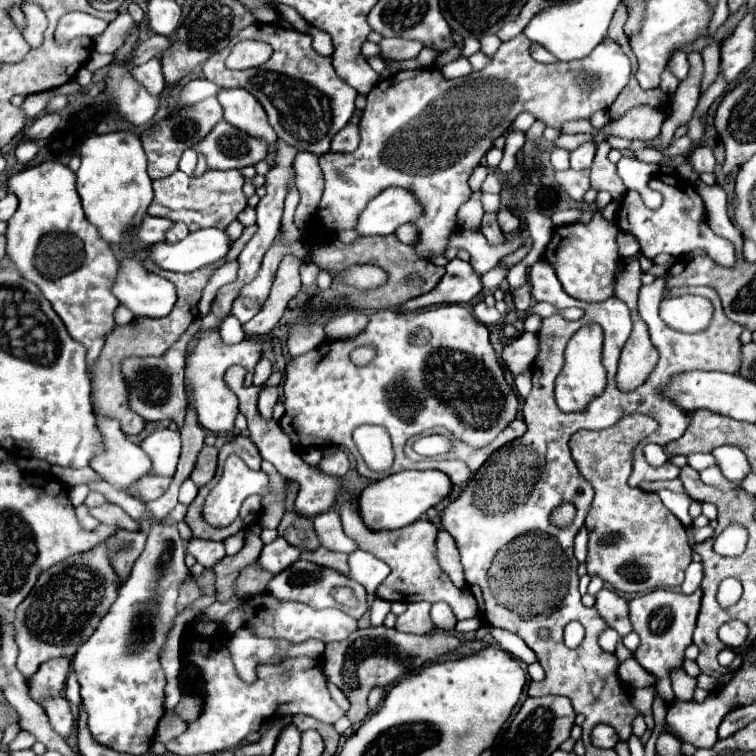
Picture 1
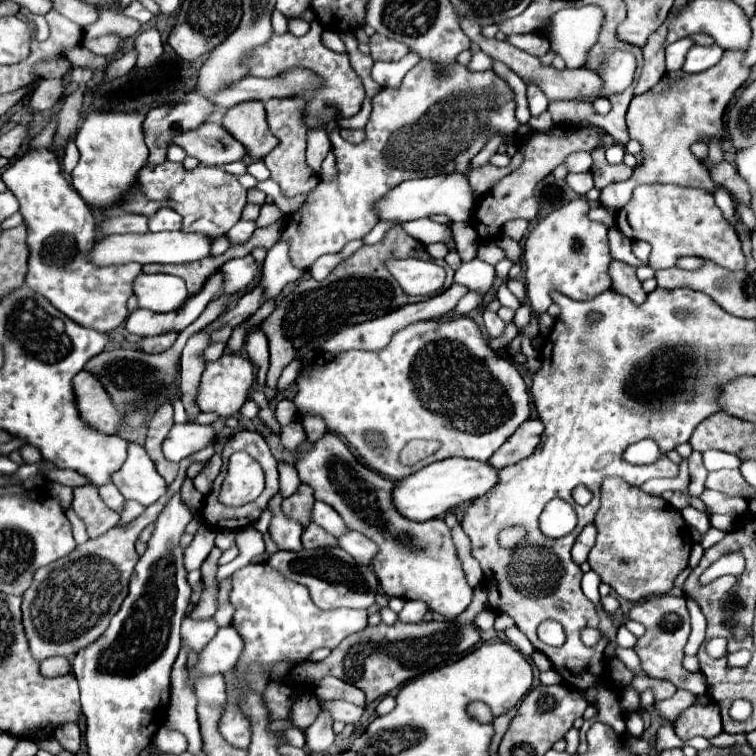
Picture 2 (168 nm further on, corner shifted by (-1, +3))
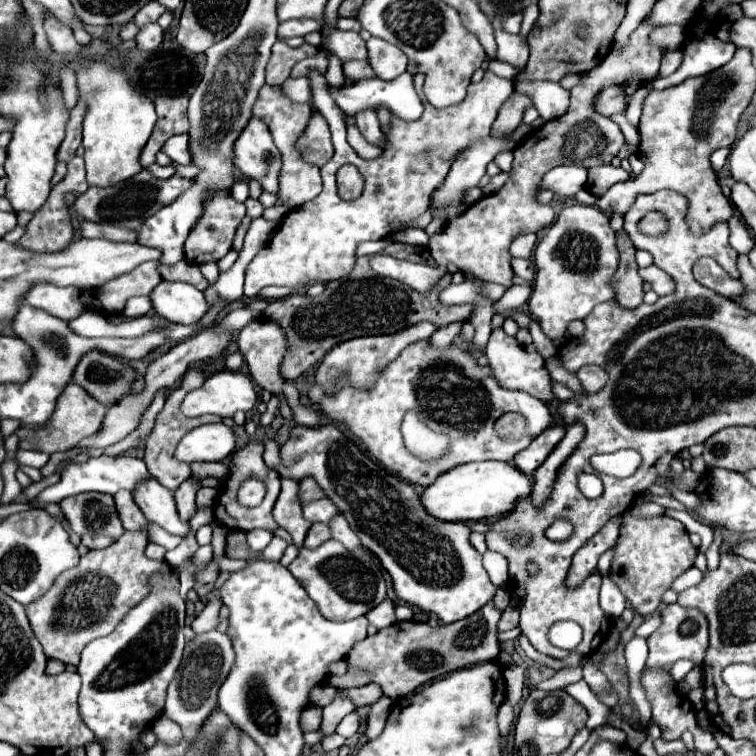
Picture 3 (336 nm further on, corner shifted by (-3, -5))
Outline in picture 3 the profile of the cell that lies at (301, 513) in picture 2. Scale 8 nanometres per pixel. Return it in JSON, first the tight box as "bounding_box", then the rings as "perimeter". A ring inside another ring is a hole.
{"bounding_box":[299,478,325,506],"perimeter":[[[313,478],[301,480],[301,484],[299,484],[299,500],[301,500],[301,506],[307,504],[309,500],[321,500],[323,496],[325,496],[323,490],[315,484]]]}

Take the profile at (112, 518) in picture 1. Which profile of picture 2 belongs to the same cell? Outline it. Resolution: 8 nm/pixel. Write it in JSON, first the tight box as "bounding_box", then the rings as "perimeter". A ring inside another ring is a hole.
{"bounding_box":[73,484,119,538],"perimeter":[[[85,484],[73,488],[73,512],[85,522],[89,538],[99,538],[119,522],[119,514],[111,510],[99,496],[97,486]]]}

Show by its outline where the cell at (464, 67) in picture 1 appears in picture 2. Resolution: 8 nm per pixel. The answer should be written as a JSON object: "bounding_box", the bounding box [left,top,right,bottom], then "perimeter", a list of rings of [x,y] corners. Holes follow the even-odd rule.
{"bounding_box":[469,52,493,70],"perimeter":[[[477,52],[477,54],[473,54],[469,66],[473,70],[491,70],[493,68],[493,60],[485,52]]]}

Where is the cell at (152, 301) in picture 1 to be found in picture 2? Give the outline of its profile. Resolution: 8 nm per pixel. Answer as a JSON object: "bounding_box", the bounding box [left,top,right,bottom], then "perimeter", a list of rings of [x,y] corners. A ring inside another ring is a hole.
{"bounding_box":[135,274,187,312],"perimeter":[[[143,274],[139,276],[139,280],[135,280],[135,296],[139,298],[139,306],[153,310],[153,312],[173,312],[179,310],[187,298],[187,286],[185,280],[181,280],[179,276],[171,276],[171,274]]]}

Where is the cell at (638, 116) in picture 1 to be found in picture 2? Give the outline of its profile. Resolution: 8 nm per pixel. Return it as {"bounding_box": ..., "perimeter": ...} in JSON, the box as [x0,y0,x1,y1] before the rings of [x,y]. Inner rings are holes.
{"bounding_box":[601,50,751,210],"perimeter":[[[725,50],[719,64],[713,68],[687,74],[683,70],[667,72],[659,84],[655,84],[649,92],[635,96],[629,104],[627,112],[627,126],[629,136],[643,146],[643,164],[633,170],[631,178],[623,182],[613,182],[601,190],[601,204],[613,210],[623,208],[629,202],[633,188],[639,184],[679,184],[687,188],[701,188],[709,194],[715,192],[715,182],[709,176],[709,170],[697,160],[691,152],[691,144],[699,142],[701,136],[721,136],[725,132],[723,114],[737,92],[745,84],[751,74],[751,68],[743,66],[745,52],[743,50]]]}

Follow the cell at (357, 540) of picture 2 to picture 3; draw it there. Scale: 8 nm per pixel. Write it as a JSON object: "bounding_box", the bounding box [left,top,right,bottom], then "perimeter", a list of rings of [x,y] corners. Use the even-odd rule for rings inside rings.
{"bounding_box":[329,512,361,548],"perimeter":[[[341,512],[331,520],[329,528],[331,528],[333,538],[339,540],[345,548],[359,548],[361,546],[357,534],[353,534],[353,530],[349,528],[349,524],[347,524],[347,520],[345,520],[345,516]]]}

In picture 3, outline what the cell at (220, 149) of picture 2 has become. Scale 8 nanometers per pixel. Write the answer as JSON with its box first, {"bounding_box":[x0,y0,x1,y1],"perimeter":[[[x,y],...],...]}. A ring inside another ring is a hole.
{"bounding_box":[163,134,191,164],"perimeter":[[[179,134],[179,136],[173,136],[165,142],[163,146],[163,152],[177,164],[191,164],[191,152],[189,152],[189,138],[187,134]]]}

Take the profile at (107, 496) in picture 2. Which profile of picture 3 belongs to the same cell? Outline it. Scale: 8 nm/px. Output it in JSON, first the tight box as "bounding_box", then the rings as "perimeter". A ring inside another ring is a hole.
{"bounding_box":[115,492,147,530],"perimeter":[[[117,492],[115,506],[117,506],[119,518],[127,530],[145,530],[147,528],[147,520],[145,520],[143,512],[137,508],[137,504],[133,502],[131,492]]]}

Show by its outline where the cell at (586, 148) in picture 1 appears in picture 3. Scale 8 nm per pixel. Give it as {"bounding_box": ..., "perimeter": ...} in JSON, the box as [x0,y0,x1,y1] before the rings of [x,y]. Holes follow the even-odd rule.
{"bounding_box":[541,164,587,198],"perimeter":[[[571,164],[571,166],[557,166],[549,170],[543,178],[541,188],[551,188],[557,196],[573,198],[587,182],[587,170]]]}

